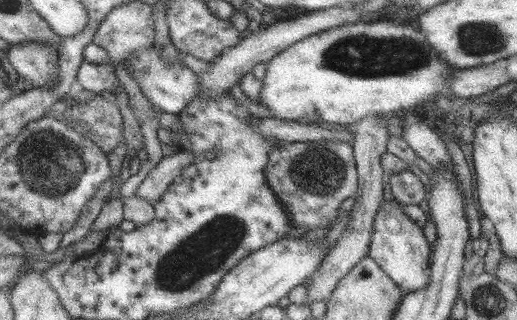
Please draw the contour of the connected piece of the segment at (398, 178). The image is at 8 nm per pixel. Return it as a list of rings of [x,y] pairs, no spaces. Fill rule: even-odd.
[[[406,169],[402,173],[388,176],[389,186],[395,200],[405,205],[420,205],[428,201],[428,189],[420,183],[420,177],[412,170]]]

